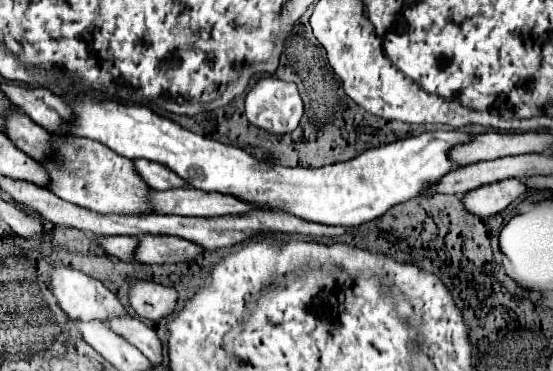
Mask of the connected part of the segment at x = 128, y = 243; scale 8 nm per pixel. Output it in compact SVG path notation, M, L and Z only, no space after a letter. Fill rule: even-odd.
M91 234L95 242L99 242L107 254L123 260L123 262L135 262L131 258L131 252L135 252L135 242L137 238L135 236L97 236L97 234Z

